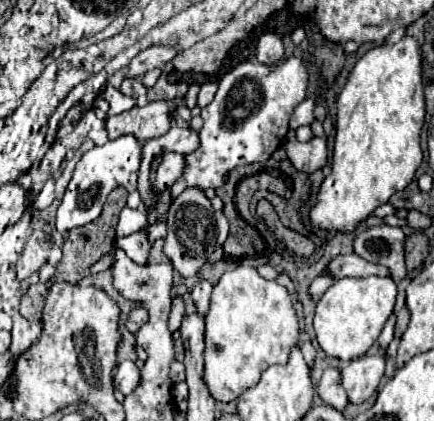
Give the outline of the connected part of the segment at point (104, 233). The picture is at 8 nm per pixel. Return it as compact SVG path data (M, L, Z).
M115 189L109 199L107 205L103 207L103 213L97 217L97 221L91 221L89 225L83 225L81 229L71 229L65 243L63 243L63 259L59 261L55 275L53 275L53 283L55 281L67 281L67 283L79 283L83 277L89 275L89 267L93 263L97 263L101 257L105 257L109 253L109 249L113 247L115 241L115 227L117 227L117 217L119 211L125 207L127 201L127 191L125 189Z

